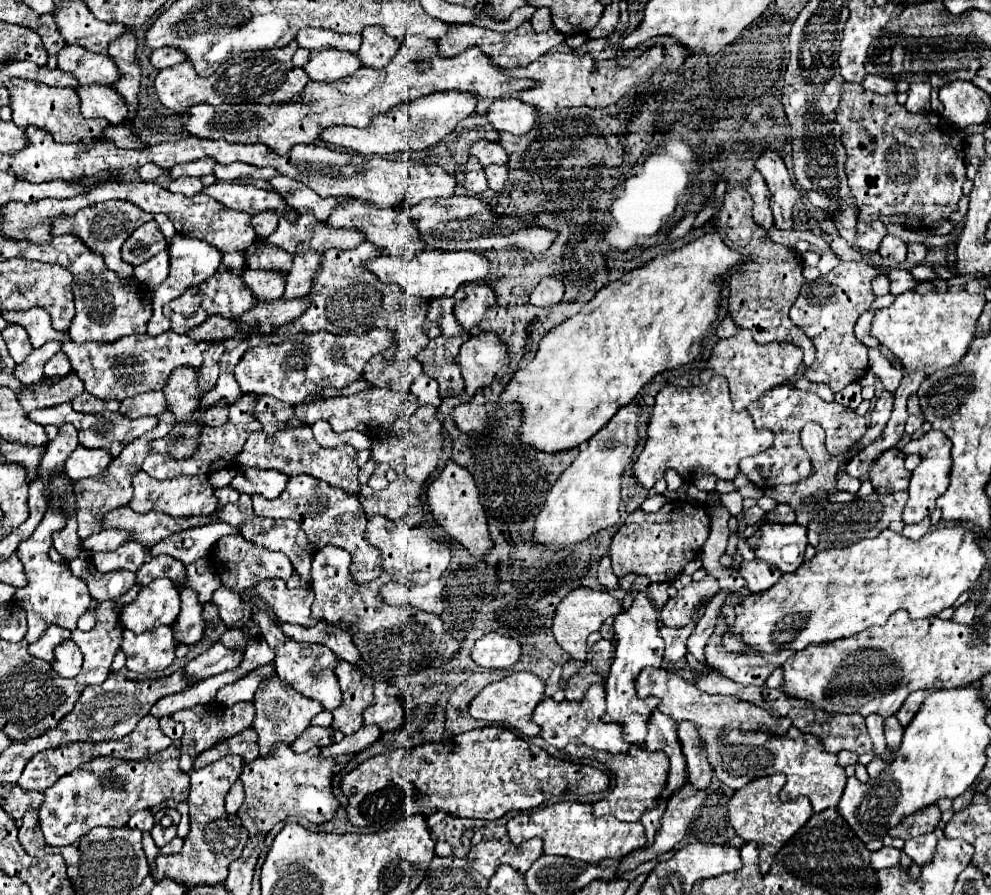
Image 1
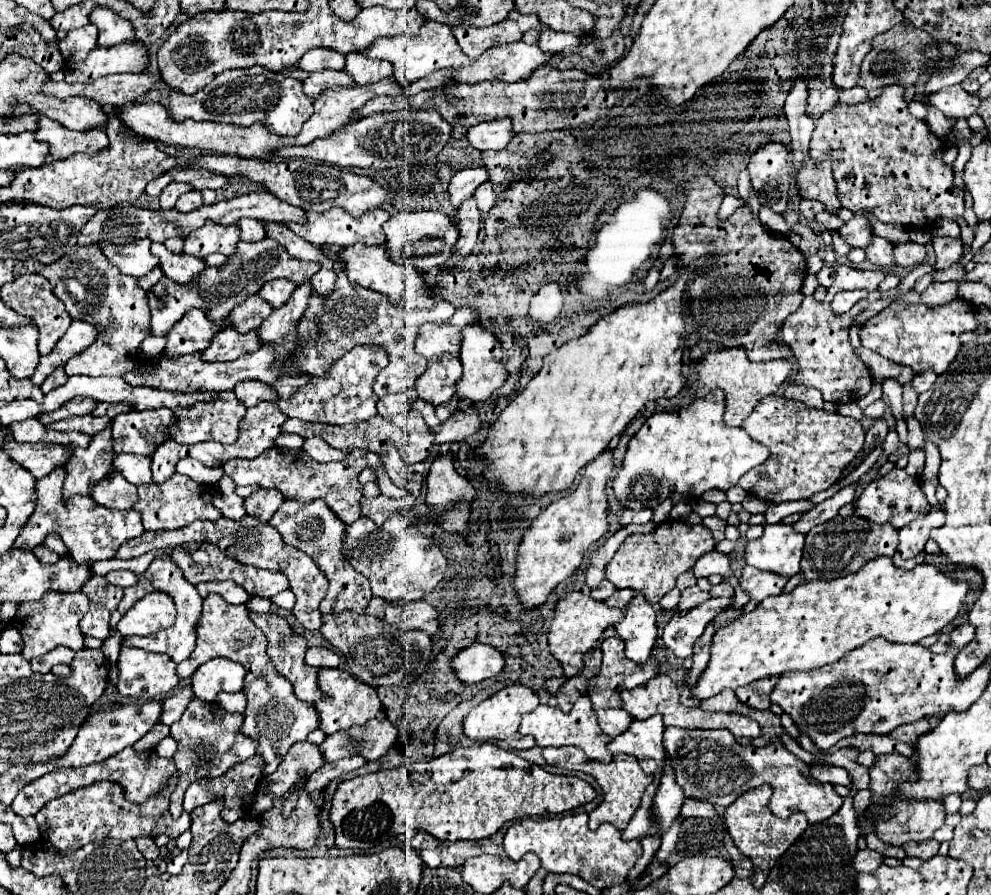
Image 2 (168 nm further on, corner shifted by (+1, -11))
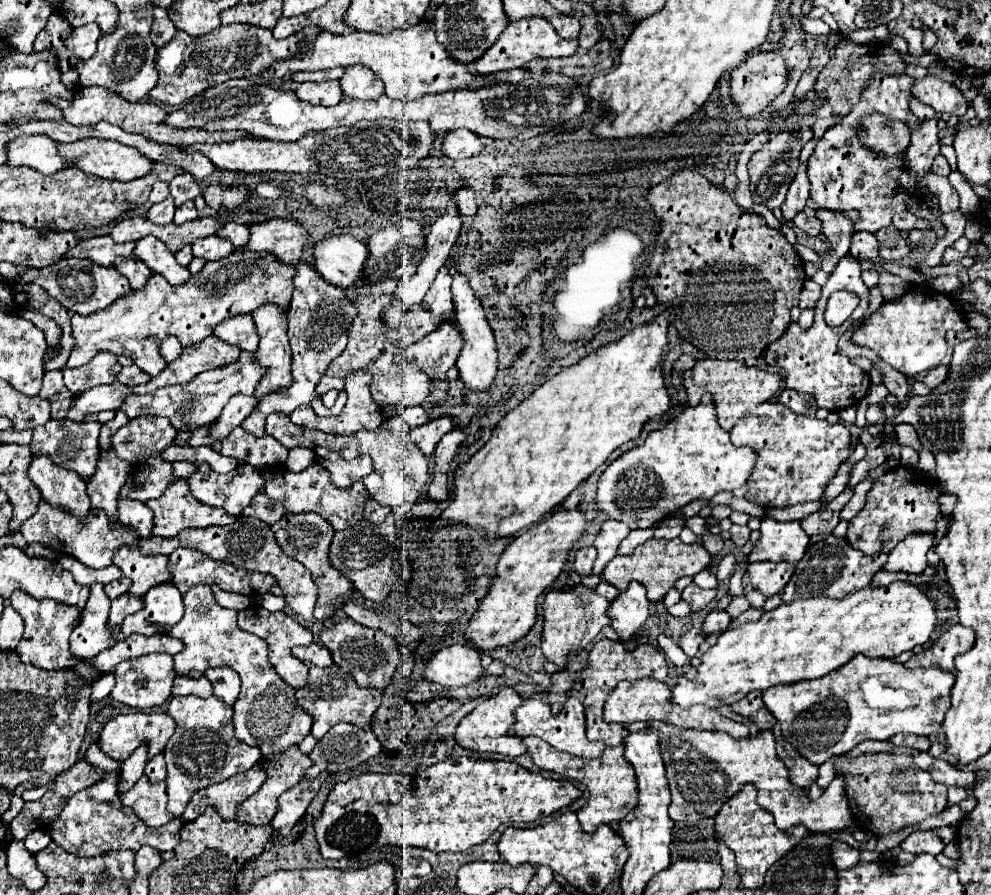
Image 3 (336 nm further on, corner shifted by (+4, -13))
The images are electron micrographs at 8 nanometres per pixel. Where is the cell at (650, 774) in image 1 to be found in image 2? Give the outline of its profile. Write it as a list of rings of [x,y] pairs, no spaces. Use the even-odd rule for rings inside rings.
[[[615,754],[609,764],[585,762],[583,766],[585,766],[583,772],[591,774],[597,780],[597,784],[603,788],[603,802],[597,810],[593,810],[589,814],[589,828],[595,830],[599,824],[611,822],[619,830],[623,830],[629,824],[629,820],[633,818],[635,810],[639,808],[641,796],[643,796],[645,788],[651,784],[651,780],[647,780],[647,774],[639,768],[639,762],[635,760],[635,756],[627,756],[627,754]]]

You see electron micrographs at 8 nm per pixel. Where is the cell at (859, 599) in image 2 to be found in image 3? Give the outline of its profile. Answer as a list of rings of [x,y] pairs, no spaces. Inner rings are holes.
[[[870,582],[864,590],[852,592],[852,594],[848,594],[848,596],[840,598],[840,600],[828,598],[828,596],[818,596],[818,598],[808,598],[808,600],[796,600],[796,602],[790,602],[790,604],[780,604],[780,606],[776,606],[774,610],[764,612],[758,622],[742,624],[742,626],[738,626],[738,628],[734,628],[734,630],[722,632],[722,634],[718,636],[716,644],[714,644],[710,650],[706,650],[706,652],[702,654],[702,658],[700,658],[702,664],[700,664],[700,668],[698,668],[698,676],[696,676],[694,680],[690,680],[690,706],[694,706],[694,704],[704,704],[704,706],[708,706],[708,708],[716,708],[716,706],[720,706],[720,704],[734,704],[734,702],[738,702],[740,698],[744,698],[744,696],[746,696],[748,692],[752,692],[752,690],[766,690],[766,688],[776,686],[776,684],[792,684],[792,682],[798,682],[798,680],[822,678],[822,676],[826,676],[828,672],[832,672],[832,670],[844,666],[844,664],[846,664],[854,654],[858,654],[858,652],[862,652],[862,654],[866,654],[866,656],[896,658],[896,656],[900,656],[902,652],[912,650],[914,646],[926,644],[926,642],[930,640],[930,636],[932,636],[932,632],[936,630],[936,624],[938,624],[936,612],[938,612],[938,610],[936,610],[936,602],[934,602],[926,592],[922,592],[920,586],[914,586],[914,584],[910,584],[910,582],[892,582],[892,584],[888,584],[888,586],[874,586],[874,582]]]

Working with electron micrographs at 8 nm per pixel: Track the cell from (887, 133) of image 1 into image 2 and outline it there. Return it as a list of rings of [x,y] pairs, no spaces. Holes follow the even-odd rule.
[[[887,86],[875,100],[863,102],[863,104],[855,104],[855,106],[835,106],[829,112],[825,112],[817,122],[815,122],[815,130],[813,130],[813,138],[811,138],[811,158],[821,164],[827,156],[827,152],[831,154],[831,170],[833,170],[833,178],[837,182],[837,196],[841,206],[859,212],[859,210],[869,210],[871,214],[875,214],[881,222],[899,222],[907,228],[929,228],[933,222],[937,222],[939,218],[951,218],[955,220],[957,216],[963,216],[965,204],[963,204],[963,190],[957,190],[953,184],[953,168],[947,166],[943,162],[943,150],[945,150],[945,142],[941,138],[937,138],[925,120],[919,120],[915,116],[909,114],[907,110],[907,102],[905,102],[905,88],[903,86]]]

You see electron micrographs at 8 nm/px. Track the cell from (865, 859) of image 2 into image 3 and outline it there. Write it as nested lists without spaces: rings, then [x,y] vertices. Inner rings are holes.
[[[834,842],[832,844],[832,860],[836,868],[848,870],[860,862],[860,850],[848,846],[846,842]]]

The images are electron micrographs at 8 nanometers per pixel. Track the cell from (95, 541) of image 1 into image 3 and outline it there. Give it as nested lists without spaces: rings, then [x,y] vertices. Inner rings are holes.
[[[240,516],[232,526],[210,526],[210,528],[188,528],[182,530],[178,536],[174,538],[140,538],[138,540],[138,550],[142,554],[148,556],[158,556],[158,554],[166,554],[170,556],[172,550],[176,550],[178,546],[184,548],[196,548],[200,552],[204,552],[206,556],[220,560],[220,562],[228,562],[236,568],[244,568],[244,570],[256,570],[256,572],[264,572],[264,574],[272,574],[274,578],[278,578],[278,586],[284,592],[286,604],[292,608],[292,612],[308,622],[314,620],[314,606],[316,606],[316,584],[312,582],[312,574],[308,574],[306,566],[288,558],[284,554],[284,550],[280,550],[270,526],[266,522],[260,522],[258,518],[248,518],[248,516]]]

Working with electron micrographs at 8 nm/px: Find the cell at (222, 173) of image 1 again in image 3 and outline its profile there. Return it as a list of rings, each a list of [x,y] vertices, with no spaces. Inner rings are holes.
[[[188,172],[172,178],[172,182],[170,182],[170,196],[174,198],[176,206],[180,206],[180,204],[184,204],[184,202],[188,202],[188,200],[194,200],[194,198],[198,198],[200,194],[202,194],[200,184],[198,184],[196,178],[192,178],[192,174],[188,174]]]

